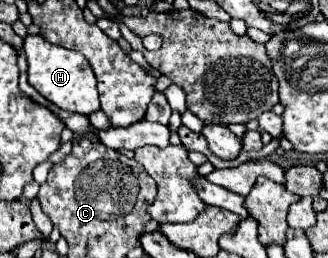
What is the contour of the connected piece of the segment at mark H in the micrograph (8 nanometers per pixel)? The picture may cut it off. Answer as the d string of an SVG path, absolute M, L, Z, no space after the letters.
M28 35L24 39L24 53L28 59L28 83L48 101L60 109L68 109L80 115L92 115L100 109L96 77L84 55L60 45L52 45L40 35Z

